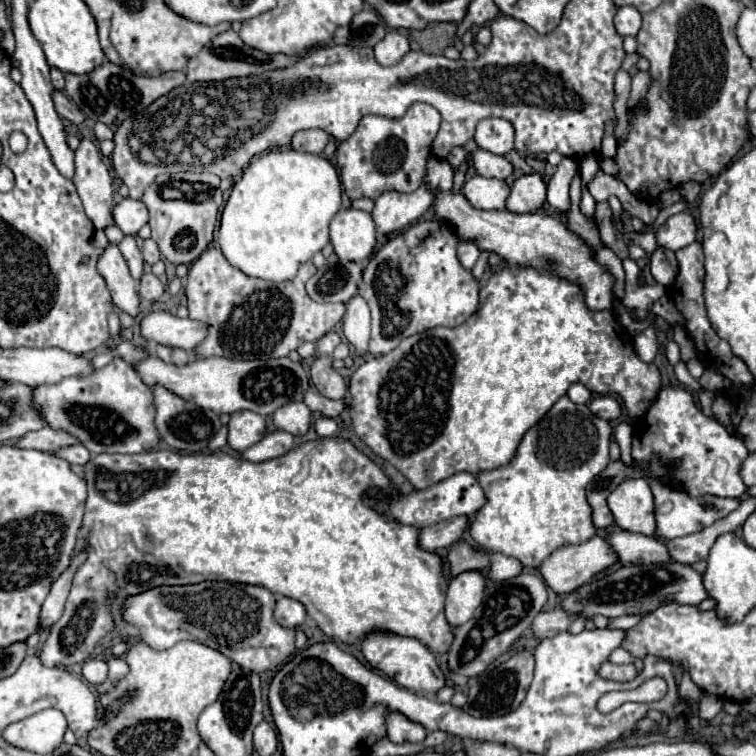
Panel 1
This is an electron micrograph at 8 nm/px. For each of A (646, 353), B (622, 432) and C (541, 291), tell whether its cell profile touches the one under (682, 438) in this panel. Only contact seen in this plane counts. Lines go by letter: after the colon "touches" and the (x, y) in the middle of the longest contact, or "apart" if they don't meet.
A: apart
B: touches (632, 445)
C: touches (650, 406)

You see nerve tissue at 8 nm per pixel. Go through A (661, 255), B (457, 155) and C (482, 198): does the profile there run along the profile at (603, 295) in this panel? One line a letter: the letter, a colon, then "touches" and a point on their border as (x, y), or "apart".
A: apart
B: touches (450, 164)
C: touches (479, 208)

